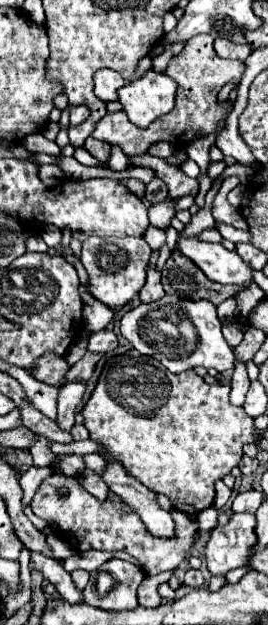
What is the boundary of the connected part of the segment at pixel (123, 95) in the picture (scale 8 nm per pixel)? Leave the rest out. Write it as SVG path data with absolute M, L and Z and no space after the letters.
M151 68L143 78L135 78L119 88L119 102L129 120L145 128L173 108L175 90L177 84L167 74L159 74Z

